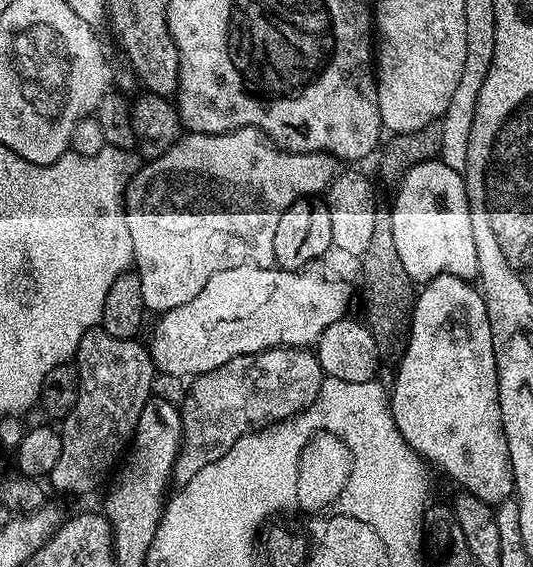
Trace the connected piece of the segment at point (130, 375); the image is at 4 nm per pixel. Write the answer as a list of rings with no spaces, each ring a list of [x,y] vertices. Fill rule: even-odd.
[[[103,329],[91,330],[81,338],[75,366],[81,378],[79,397],[60,424],[63,453],[59,453],[59,461],[47,479],[57,491],[85,495],[104,481],[109,470],[114,470],[117,455],[122,454],[132,440],[144,405],[154,394],[155,368],[153,356],[144,342],[111,337],[111,333]]]

